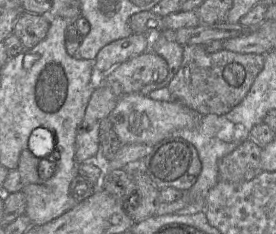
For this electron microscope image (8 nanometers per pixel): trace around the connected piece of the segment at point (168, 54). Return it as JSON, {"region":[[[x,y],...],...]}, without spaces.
{"region":[[[161,34],[151,38],[150,41],[150,51],[163,57],[168,64],[168,75],[160,83],[151,83],[145,85],[140,93],[148,96],[150,92],[158,90],[164,87],[168,87],[169,83],[178,72],[182,59],[183,59],[183,46],[172,41],[168,40]]]}

